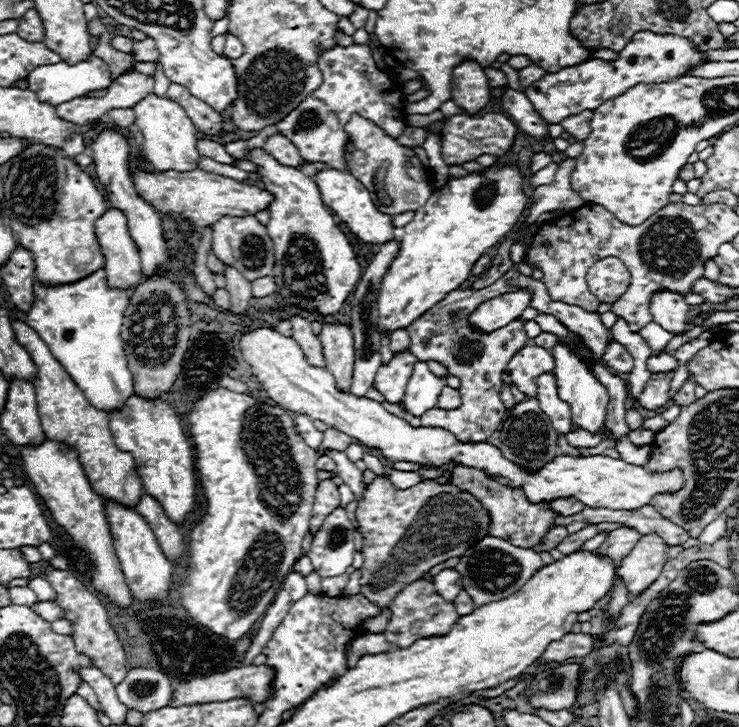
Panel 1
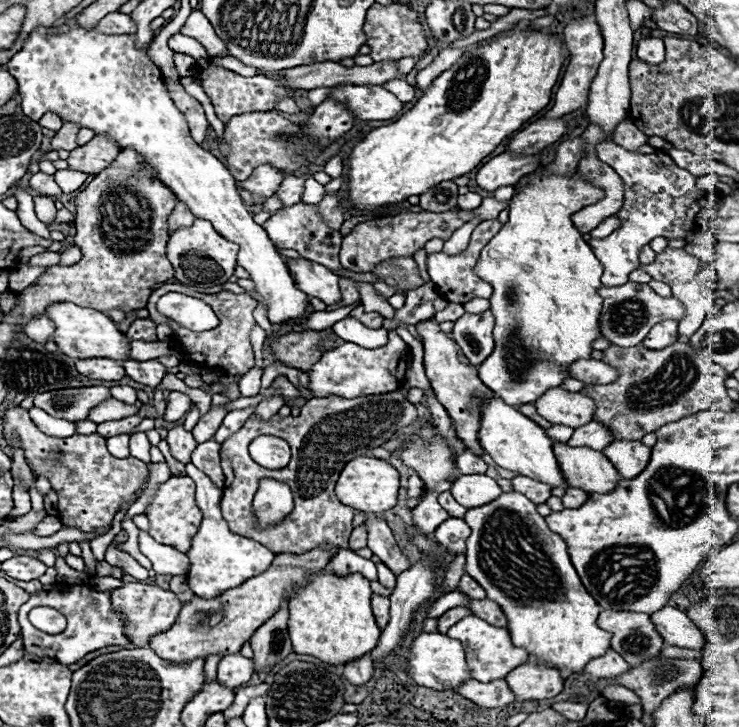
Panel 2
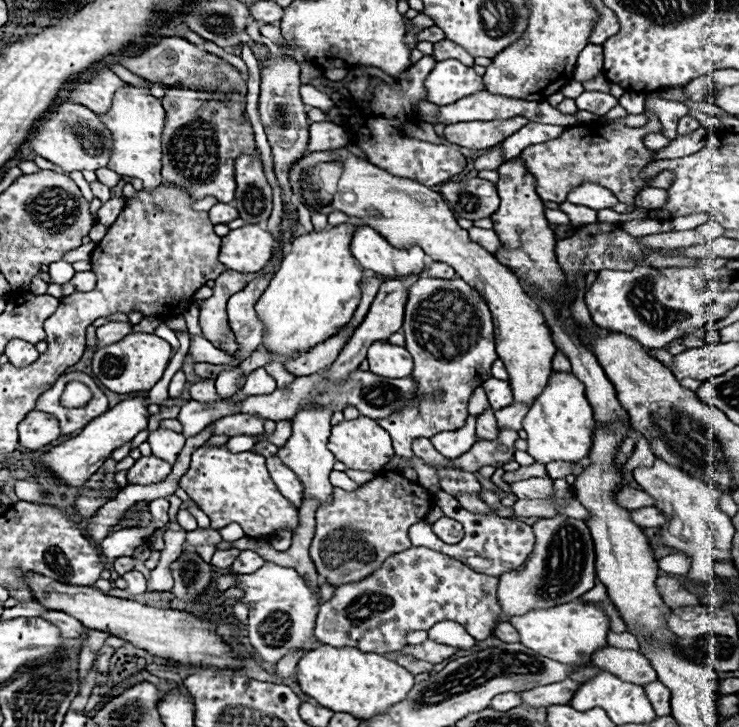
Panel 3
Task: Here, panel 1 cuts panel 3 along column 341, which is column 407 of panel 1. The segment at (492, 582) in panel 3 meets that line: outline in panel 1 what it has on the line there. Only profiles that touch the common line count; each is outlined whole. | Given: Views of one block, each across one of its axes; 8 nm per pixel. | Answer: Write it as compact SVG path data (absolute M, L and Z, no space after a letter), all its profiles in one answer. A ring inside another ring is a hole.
M416 580L412 584L408 584L408 588L404 588L396 596L396 600L390 604L390 608L392 608L392 620L388 622L384 636L390 644L396 644L400 648L408 648L418 638L444 636L450 632L450 628L460 618L454 608L454 602L446 602L440 594L436 594L434 584L428 580Z

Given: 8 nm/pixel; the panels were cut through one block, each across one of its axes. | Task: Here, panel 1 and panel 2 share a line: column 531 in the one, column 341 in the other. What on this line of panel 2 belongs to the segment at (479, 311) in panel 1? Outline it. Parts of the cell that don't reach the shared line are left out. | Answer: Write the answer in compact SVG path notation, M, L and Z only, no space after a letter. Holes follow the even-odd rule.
M290 258L288 268L294 274L298 288L310 298L318 298L324 304L338 304L342 300L342 294L338 288L340 278L332 274L328 268L314 264L306 258L296 258L296 260Z

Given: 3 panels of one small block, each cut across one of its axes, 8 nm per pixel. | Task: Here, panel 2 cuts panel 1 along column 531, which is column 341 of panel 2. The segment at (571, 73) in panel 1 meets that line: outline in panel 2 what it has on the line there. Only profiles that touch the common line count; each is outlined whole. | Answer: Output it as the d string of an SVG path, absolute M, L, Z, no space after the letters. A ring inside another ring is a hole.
M350 84L334 86L330 96L334 96L336 100L346 100L346 104L350 104L350 110L356 112L358 120L390 120L396 114L400 114L400 110L404 106L392 92L388 92L382 86L350 86Z

